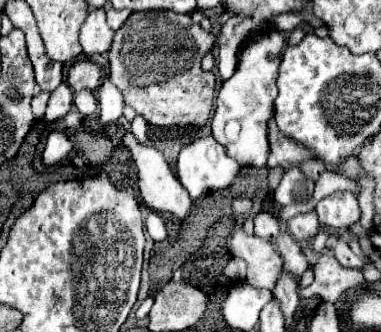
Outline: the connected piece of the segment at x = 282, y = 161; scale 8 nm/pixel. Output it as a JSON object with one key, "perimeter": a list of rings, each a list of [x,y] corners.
{"perimeter":[[[270,120],[270,142],[272,142],[272,152],[270,152],[268,168],[274,168],[274,166],[288,167],[290,164],[300,164],[313,158],[310,150],[304,148],[300,142],[296,142],[290,136],[286,138],[278,130],[274,120]]]}

